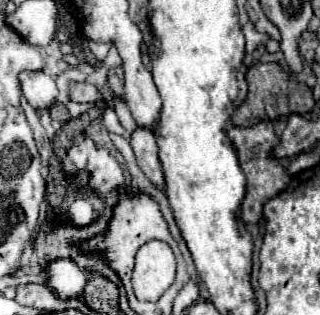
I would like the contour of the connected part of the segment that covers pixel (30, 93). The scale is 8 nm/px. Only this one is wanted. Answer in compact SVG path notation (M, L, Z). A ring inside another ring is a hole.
M24 71L20 75L22 95L34 109L50 109L56 101L56 81L42 71Z

